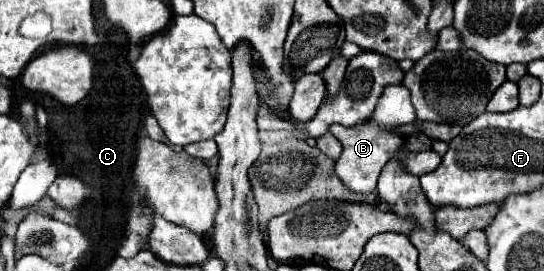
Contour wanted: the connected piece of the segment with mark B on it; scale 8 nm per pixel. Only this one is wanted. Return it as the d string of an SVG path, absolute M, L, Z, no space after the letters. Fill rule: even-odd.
M388 85L384 89L384 93L378 99L378 105L372 113L372 117L360 125L354 127L342 127L342 125L332 125L330 133L338 137L338 141L342 143L342 153L336 159L334 171L340 177L340 181L356 193L374 193L376 191L376 181L378 175L382 171L382 167L392 161L394 157L400 161L400 165L416 175L422 177L426 173L432 173L440 163L442 163L442 155L436 153L434 149L426 149L426 151L410 151L406 149L406 141L404 137L396 131L398 127L416 121L416 111L410 103L410 93L404 85Z

